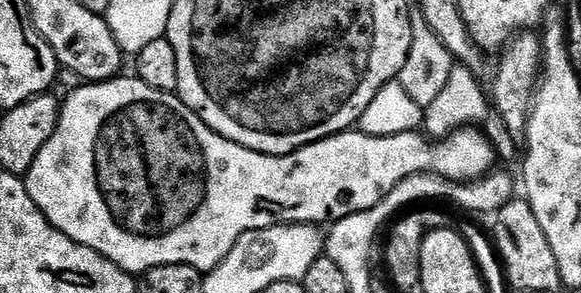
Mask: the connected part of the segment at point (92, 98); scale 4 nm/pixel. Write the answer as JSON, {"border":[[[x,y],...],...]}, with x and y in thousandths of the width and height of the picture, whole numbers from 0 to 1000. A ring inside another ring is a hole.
{"border":[[[232,259],[213,263],[188,266],[182,280],[138,287],[138,297],[117,338],[114,331],[108,338],[93,464],[79,478],[72,519],[65,519],[59,560],[48,577],[45,631],[59,696],[83,741],[83,761],[88,771],[120,805],[120,819],[182,874],[229,942],[250,935],[258,915],[286,901],[320,901],[334,911],[336,922],[356,928],[377,908],[384,881],[403,846],[403,833],[410,833],[413,809],[430,795],[432,785],[456,785],[466,771],[491,765],[570,765],[604,730],[644,710],[644,696],[651,696],[664,672],[687,621],[714,594],[752,594],[762,608],[773,608],[778,621],[818,621],[819,611],[831,608],[842,590],[855,549],[847,495],[840,488],[840,461],[826,437],[787,444],[783,457],[756,478],[745,478],[723,451],[656,471],[618,451],[594,451],[571,457],[552,485],[534,488],[532,498],[518,498],[504,526],[437,519],[368,451],[339,389],[327,382],[327,369],[320,369],[317,345],[301,317],[272,314],[272,300],[258,300],[258,287],[251,287],[243,266]]]}

